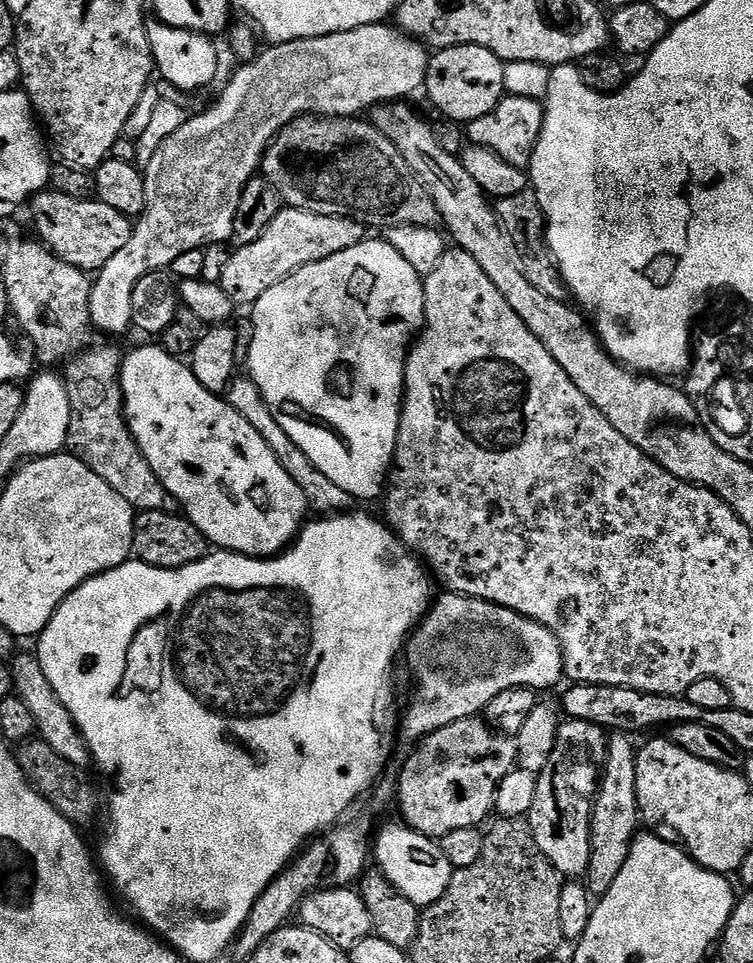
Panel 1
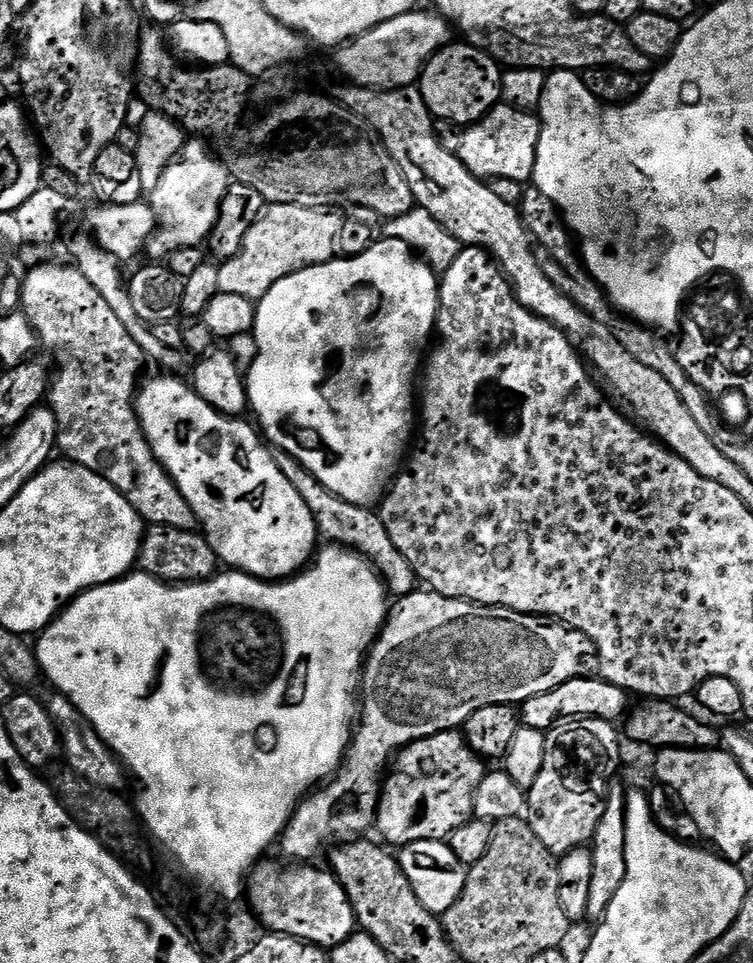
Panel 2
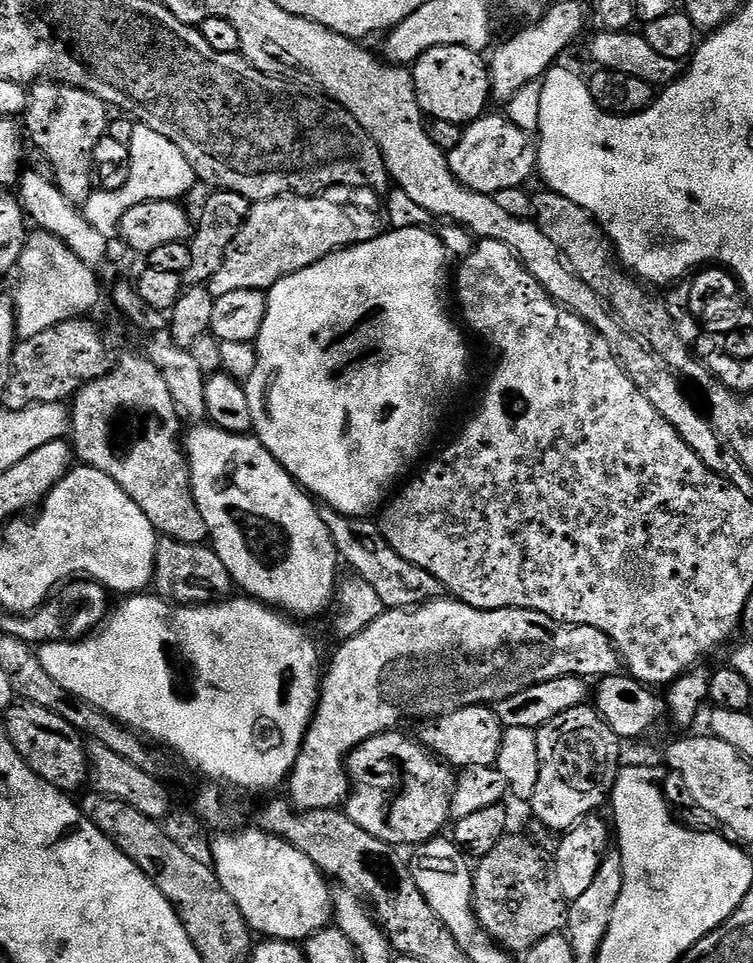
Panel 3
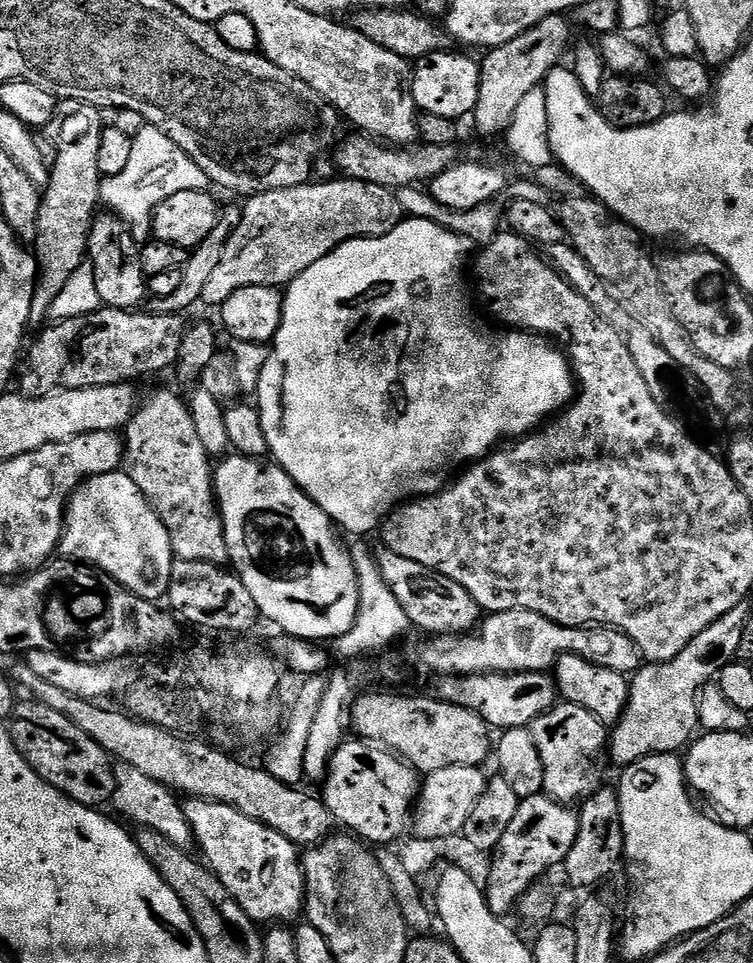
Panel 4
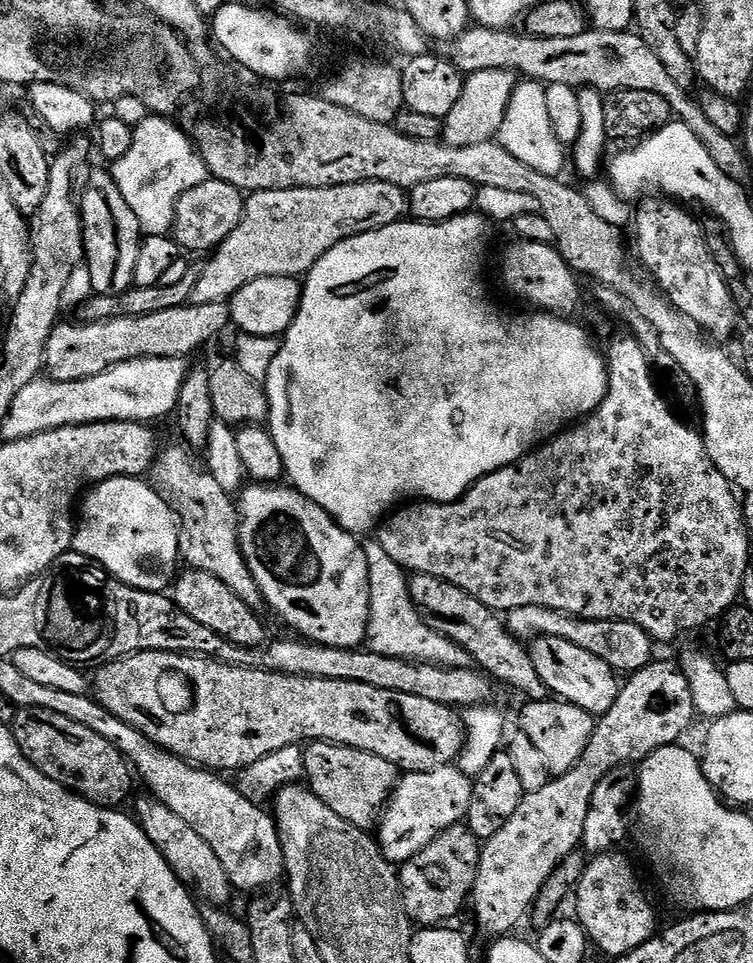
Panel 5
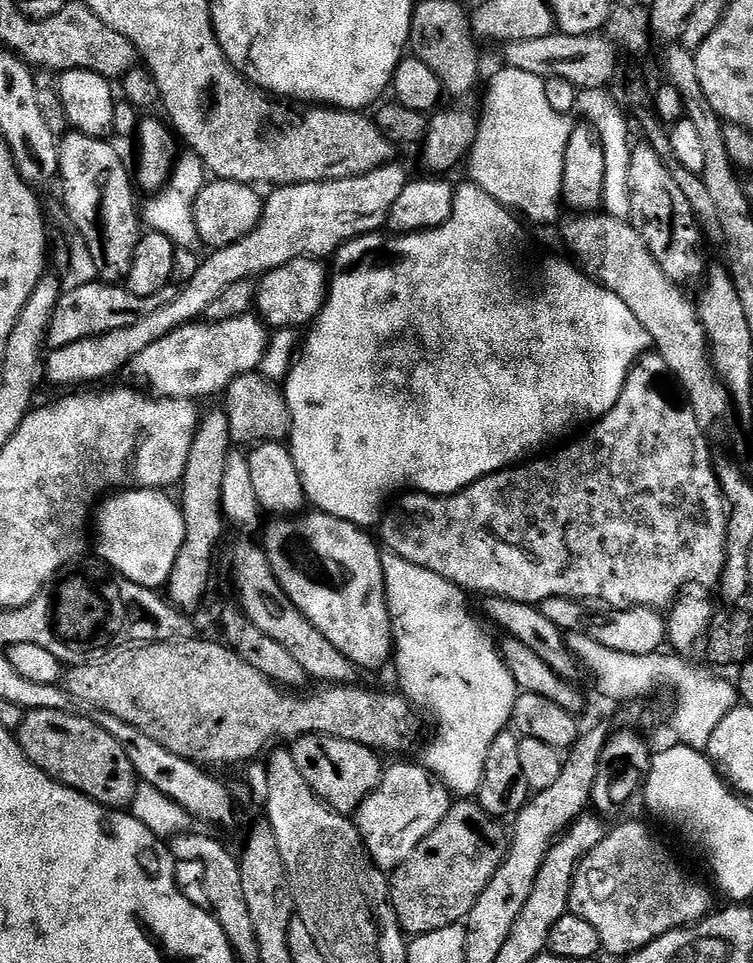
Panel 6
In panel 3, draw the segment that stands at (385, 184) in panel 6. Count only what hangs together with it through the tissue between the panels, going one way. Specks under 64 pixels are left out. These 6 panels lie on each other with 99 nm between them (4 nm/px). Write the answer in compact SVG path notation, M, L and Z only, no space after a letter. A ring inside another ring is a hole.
M345 188L342 195L325 194L323 196L279 196L273 200L257 200L249 207L248 217L243 226L238 230L238 234L234 238L234 242L230 246L230 250L226 254L226 262L222 262L222 270L218 270L218 274L214 274L214 278L207 283L207 287L212 291L213 296L221 296L222 294L230 294L233 290L267 290L276 285L283 276L294 274L298 270L302 270L306 266L310 266L314 262L318 262L322 258L326 258L332 252L339 252L340 249L349 247L353 244L365 244L374 238L383 236L388 224L388 213L386 211L385 201L382 199L381 193L372 192L369 188Z

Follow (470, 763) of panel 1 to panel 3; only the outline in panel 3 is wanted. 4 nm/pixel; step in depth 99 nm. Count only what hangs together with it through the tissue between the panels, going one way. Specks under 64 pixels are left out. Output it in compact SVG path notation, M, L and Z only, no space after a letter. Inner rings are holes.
M389 730L362 742L346 761L349 793L346 811L350 819L366 834L374 834L382 842L419 846L441 835L452 810L454 772L443 760L432 755L419 739L403 736L403 731Z

